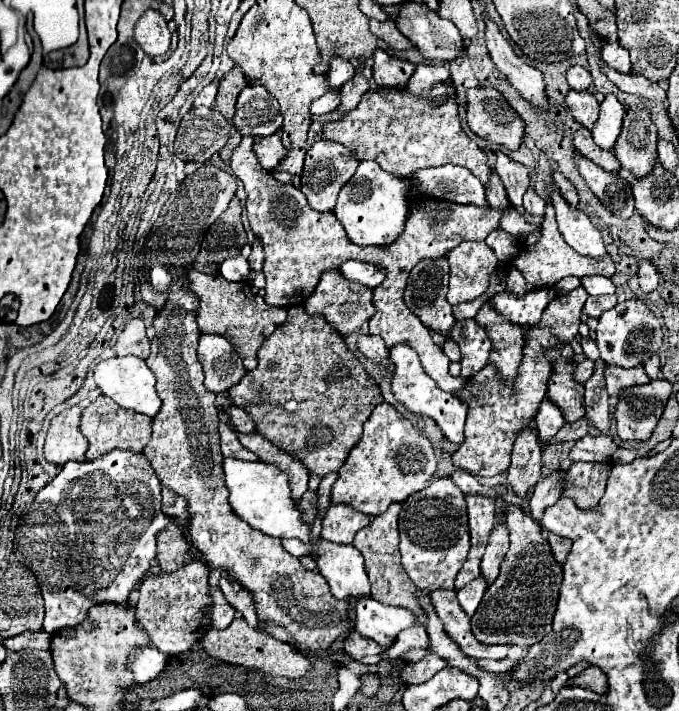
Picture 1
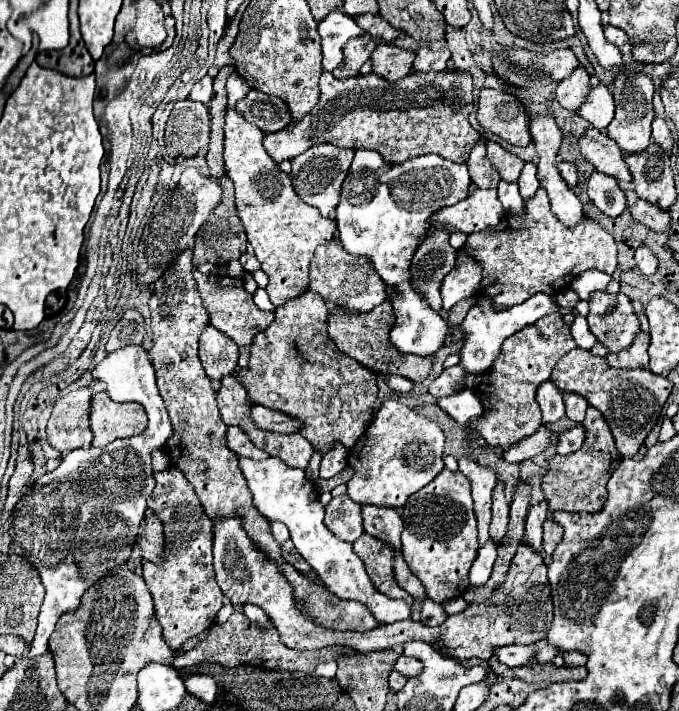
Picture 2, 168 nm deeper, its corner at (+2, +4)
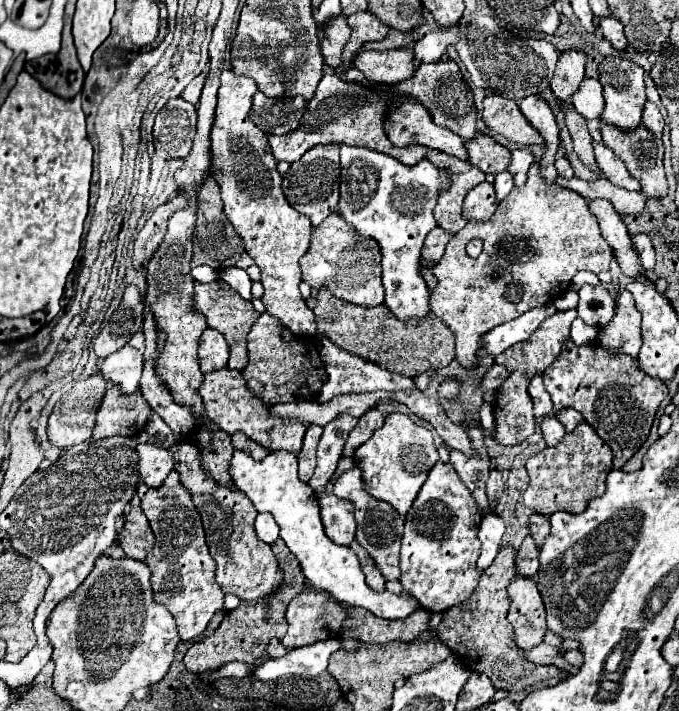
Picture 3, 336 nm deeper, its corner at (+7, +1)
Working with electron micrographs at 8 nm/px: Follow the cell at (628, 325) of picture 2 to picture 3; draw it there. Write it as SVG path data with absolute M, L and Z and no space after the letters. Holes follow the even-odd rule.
M585 284L579 288L577 312L585 324L593 324L603 330L607 322L615 316L615 300L603 286Z

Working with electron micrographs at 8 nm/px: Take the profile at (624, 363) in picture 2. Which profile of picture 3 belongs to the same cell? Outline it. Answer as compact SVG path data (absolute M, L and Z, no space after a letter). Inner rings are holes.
M619 290L615 298L615 316L609 328L599 332L599 342L615 352L621 350L637 358L641 348L641 314L635 308L635 300L627 290Z

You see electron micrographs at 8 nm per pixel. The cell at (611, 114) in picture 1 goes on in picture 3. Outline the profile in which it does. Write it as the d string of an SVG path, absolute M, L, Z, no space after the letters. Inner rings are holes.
M585 78L579 86L579 90L571 96L571 104L585 120L601 118L605 102L603 102L603 88L601 88L599 80Z

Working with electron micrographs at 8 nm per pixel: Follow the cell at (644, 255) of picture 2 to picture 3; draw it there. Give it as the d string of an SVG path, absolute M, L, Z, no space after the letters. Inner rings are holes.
M635 234L633 236L633 242L635 242L635 248L639 252L639 258L641 258L643 268L653 270L653 266L655 266L655 250L653 250L651 238L647 234Z

